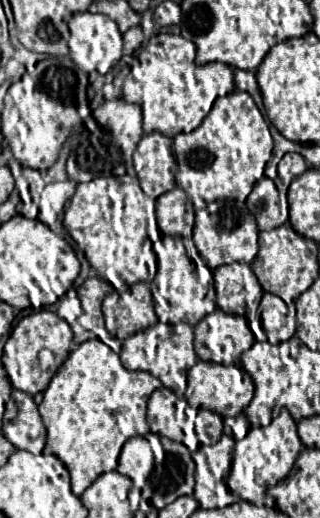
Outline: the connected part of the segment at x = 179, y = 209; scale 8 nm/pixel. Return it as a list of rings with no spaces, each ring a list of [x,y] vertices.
[[[175,186],[157,198],[157,224],[163,234],[181,236],[185,228],[185,202],[187,194]]]

